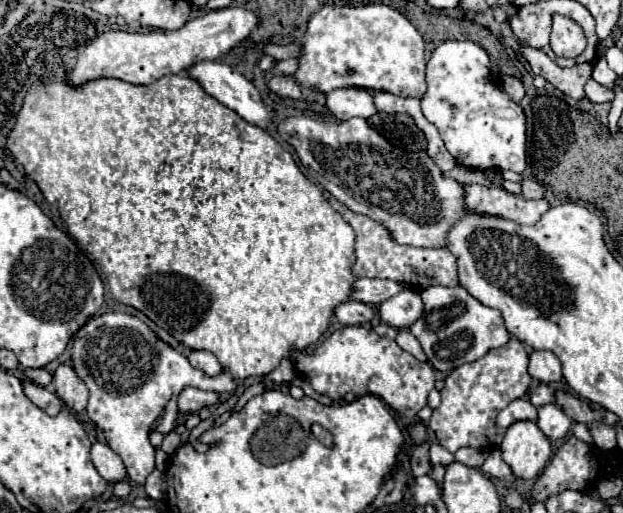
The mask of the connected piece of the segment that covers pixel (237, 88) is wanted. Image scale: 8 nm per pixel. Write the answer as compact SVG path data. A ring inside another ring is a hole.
M202 61L202 63L196 63L190 67L190 77L200 81L200 85L204 87L206 93L216 97L220 103L224 103L232 111L236 111L248 123L254 123L262 129L268 129L274 123L276 111L262 101L262 95L258 93L258 89L248 79L244 75L240 75L238 71L234 71L232 67L228 67L224 63L216 63L216 61Z

